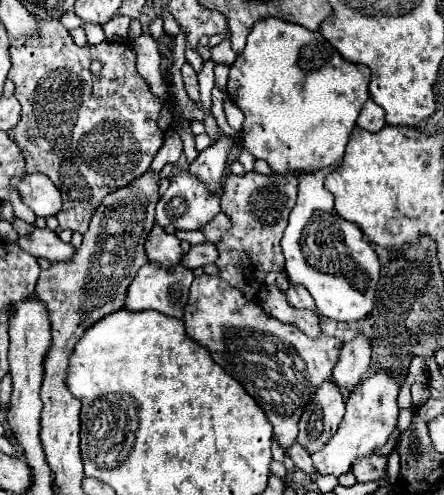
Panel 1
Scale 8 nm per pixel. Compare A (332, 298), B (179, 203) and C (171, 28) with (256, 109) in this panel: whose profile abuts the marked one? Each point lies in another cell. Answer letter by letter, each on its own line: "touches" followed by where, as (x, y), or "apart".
A: touches (307, 172)
B: apart
C: apart

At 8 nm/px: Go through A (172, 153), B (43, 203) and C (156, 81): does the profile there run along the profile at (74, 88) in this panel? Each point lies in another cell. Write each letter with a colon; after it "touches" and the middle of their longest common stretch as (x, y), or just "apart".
A: touches (157, 151)
B: touches (53, 184)
C: touches (142, 76)

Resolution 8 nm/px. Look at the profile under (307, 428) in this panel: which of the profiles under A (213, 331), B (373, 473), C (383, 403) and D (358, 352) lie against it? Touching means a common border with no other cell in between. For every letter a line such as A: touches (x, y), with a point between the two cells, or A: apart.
A: touches (307, 403)
B: apart
C: touches (335, 431)
D: touches (336, 384)

